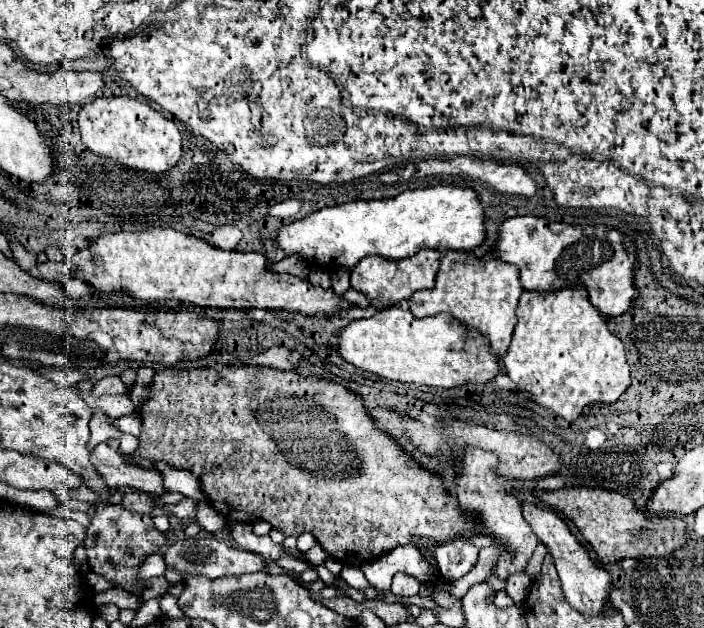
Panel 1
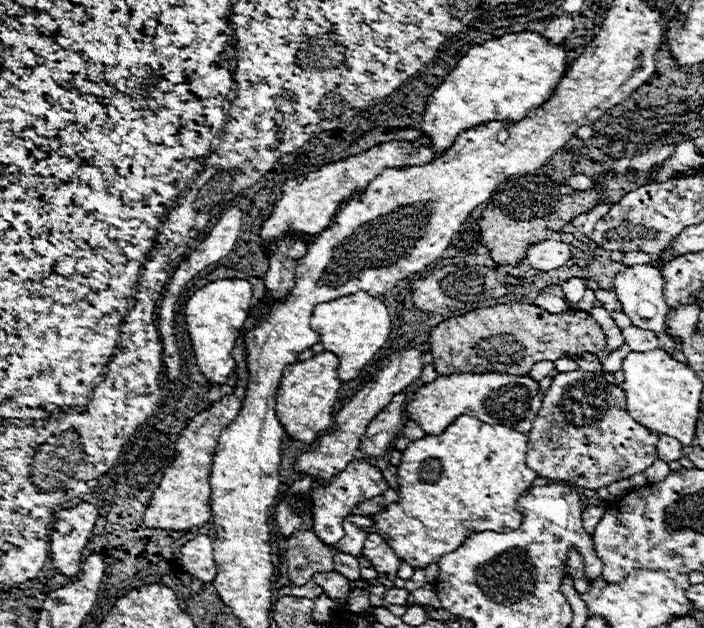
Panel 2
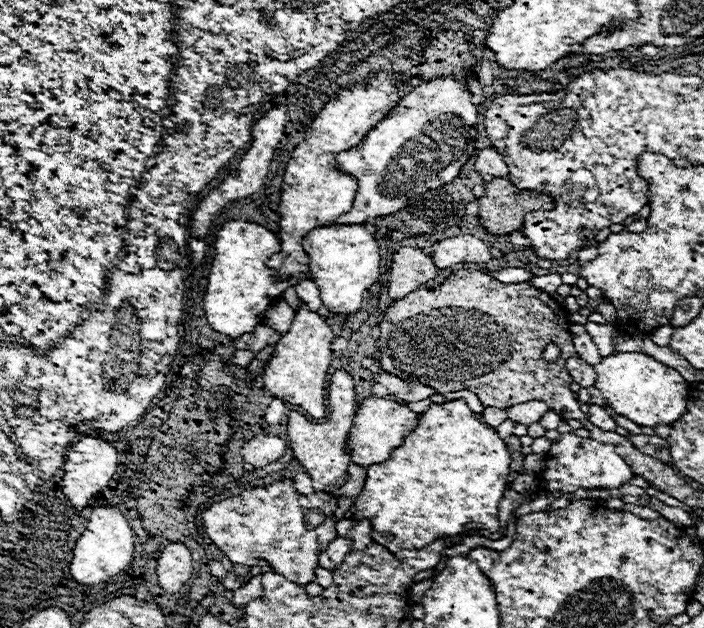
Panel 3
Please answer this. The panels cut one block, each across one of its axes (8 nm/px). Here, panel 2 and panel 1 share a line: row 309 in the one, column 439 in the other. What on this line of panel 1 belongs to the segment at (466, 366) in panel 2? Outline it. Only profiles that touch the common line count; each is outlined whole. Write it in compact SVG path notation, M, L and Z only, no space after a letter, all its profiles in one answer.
M202 366L202 368L164 368L154 374L154 382L150 384L150 398L140 406L138 416L142 422L142 432L138 436L140 446L132 454L134 458L144 458L148 462L166 462L172 468L188 470L200 480L200 488L208 498L208 504L226 516L232 522L256 522L258 518L270 522L284 536L300 536L302 532L310 532L320 546L338 562L360 566L372 558L378 558L384 552L390 552L396 546L404 546L412 542L412 536L428 536L436 542L446 542L462 536L466 530L474 532L476 522L458 510L458 500L448 496L442 488L440 476L432 476L416 466L412 458L408 458L402 448L388 438L384 432L374 428L370 416L366 414L362 400L356 400L356 394L340 384L330 384L328 380L316 376L302 376L298 372L280 372L266 366L224 366L222 370Z

